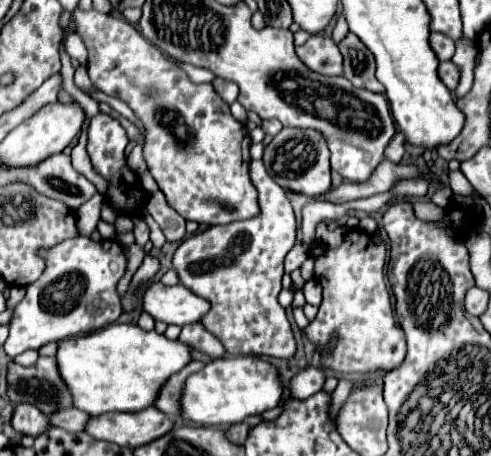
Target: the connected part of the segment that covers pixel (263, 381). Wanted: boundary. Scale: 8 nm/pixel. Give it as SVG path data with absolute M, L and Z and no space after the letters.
M231 356L207 362L203 370L191 374L185 380L181 398L181 418L201 426L231 426L245 420L245 416L257 416L271 410L281 400L281 380L277 370L257 356Z

